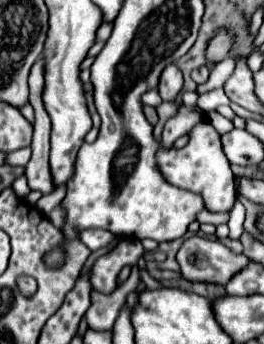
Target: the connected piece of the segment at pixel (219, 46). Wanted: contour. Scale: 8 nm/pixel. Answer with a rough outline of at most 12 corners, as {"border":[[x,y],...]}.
{"border":[[221,29],[209,43],[207,57],[229,57],[231,35]]}

